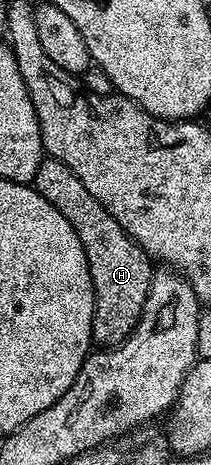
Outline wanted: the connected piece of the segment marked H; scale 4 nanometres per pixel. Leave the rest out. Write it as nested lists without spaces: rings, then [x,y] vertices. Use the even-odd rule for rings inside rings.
[[[47,156],[36,167],[33,187],[76,231],[80,247],[88,259],[88,271],[94,284],[94,318],[92,319],[92,341],[98,347],[113,347],[125,339],[136,327],[148,299],[150,280],[156,269],[151,258],[126,234],[124,227],[116,223],[103,205],[88,192],[88,187],[72,175],[72,171],[55,157]]]

